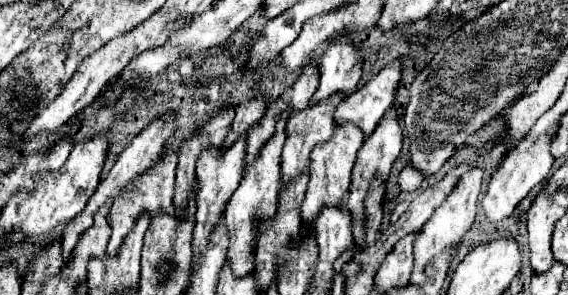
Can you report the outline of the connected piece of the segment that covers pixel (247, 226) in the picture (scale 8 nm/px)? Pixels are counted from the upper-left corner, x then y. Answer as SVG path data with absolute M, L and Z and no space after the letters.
M285 112L283 118L277 122L277 132L273 138L263 146L259 152L259 158L255 160L253 166L247 168L239 188L231 196L231 202L227 204L223 216L225 216L225 226L229 232L229 248L227 248L227 264L231 266L231 272L235 278L245 278L247 274L255 274L255 252L257 252L257 242L261 236L261 224L271 220L277 210L277 196L281 190L281 150L285 144L285 122L289 114Z

